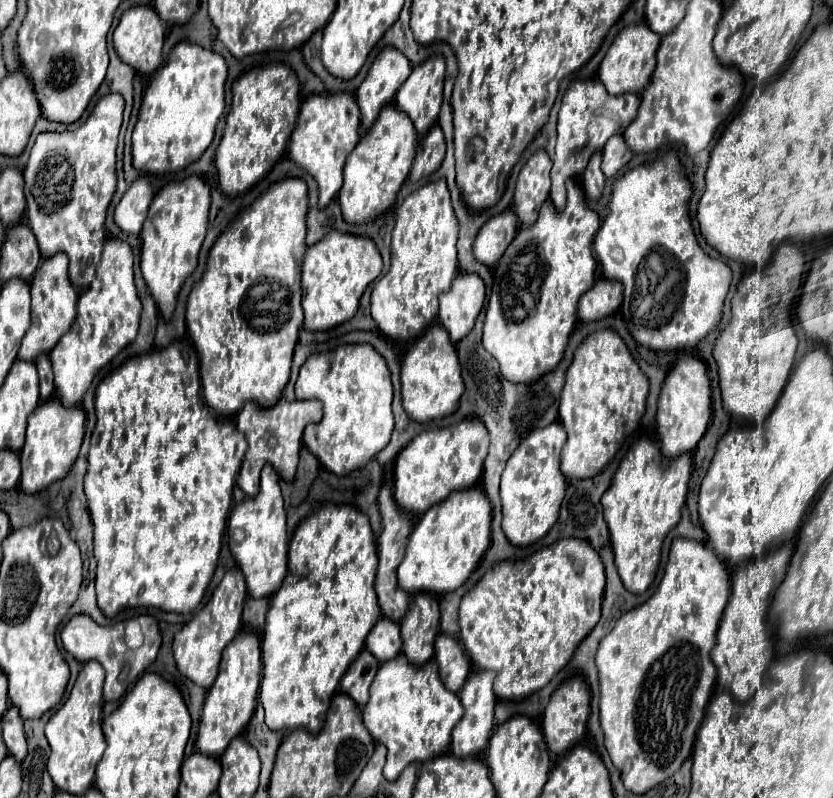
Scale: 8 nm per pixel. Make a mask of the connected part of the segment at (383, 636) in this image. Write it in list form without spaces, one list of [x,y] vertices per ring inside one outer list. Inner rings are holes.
[[[382,617],[366,637],[366,649],[380,661],[390,661],[400,655],[400,625]]]

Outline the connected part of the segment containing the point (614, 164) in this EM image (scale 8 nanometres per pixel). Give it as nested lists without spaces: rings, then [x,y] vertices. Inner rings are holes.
[[[622,135],[612,137],[612,141],[608,141],[608,145],[602,151],[602,171],[604,171],[604,175],[612,177],[614,173],[618,173],[630,161],[630,157],[632,157],[632,153],[624,145]]]

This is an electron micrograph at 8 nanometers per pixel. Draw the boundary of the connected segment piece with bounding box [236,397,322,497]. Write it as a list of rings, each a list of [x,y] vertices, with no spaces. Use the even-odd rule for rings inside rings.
[[[280,399],[272,409],[260,409],[254,403],[244,405],[244,409],[238,413],[236,429],[244,433],[248,441],[248,449],[242,461],[242,469],[238,475],[238,487],[248,495],[256,497],[258,485],[260,485],[260,471],[266,463],[270,463],[278,475],[292,483],[296,477],[296,467],[300,461],[300,449],[302,449],[302,433],[308,423],[320,423],[322,421],[322,405],[318,399],[302,399],[302,401],[288,401]]]

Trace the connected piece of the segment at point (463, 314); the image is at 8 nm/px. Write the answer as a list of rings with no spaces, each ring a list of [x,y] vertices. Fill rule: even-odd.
[[[458,273],[452,289],[440,295],[438,319],[450,333],[450,339],[458,343],[464,339],[484,305],[484,281],[474,273]]]

